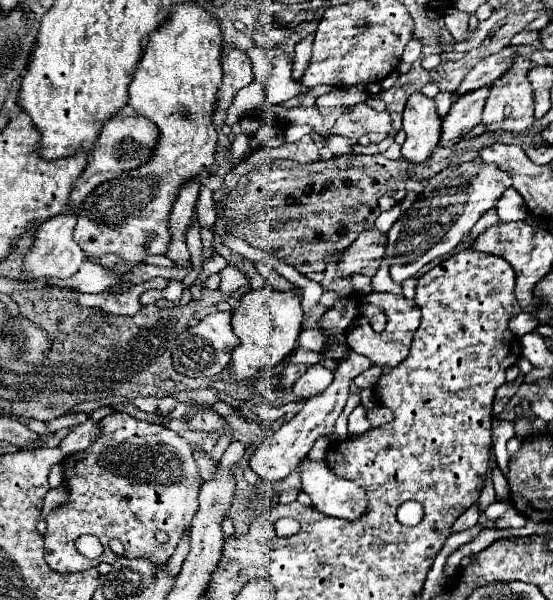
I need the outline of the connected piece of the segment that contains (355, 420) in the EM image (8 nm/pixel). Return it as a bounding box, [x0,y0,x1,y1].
[348,405,370,438]

